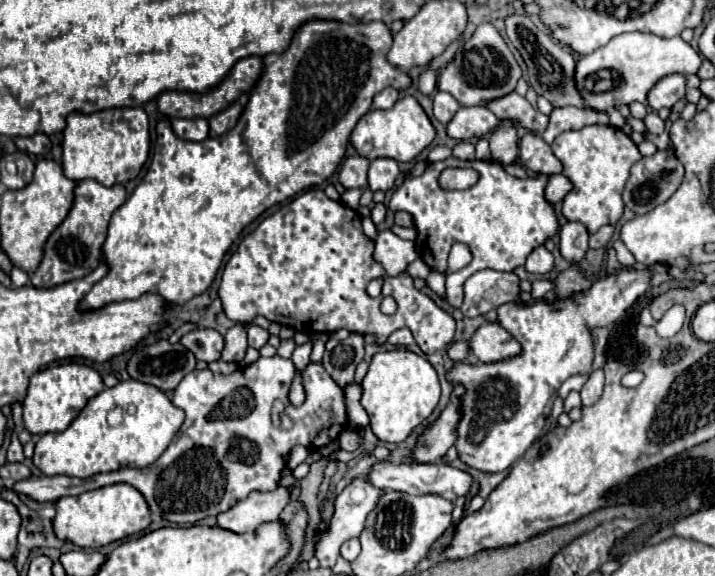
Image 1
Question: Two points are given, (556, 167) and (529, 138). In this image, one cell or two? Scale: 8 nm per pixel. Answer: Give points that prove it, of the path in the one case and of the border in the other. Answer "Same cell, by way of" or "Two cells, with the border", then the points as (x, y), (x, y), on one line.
Same cell, by way of (547, 154)

